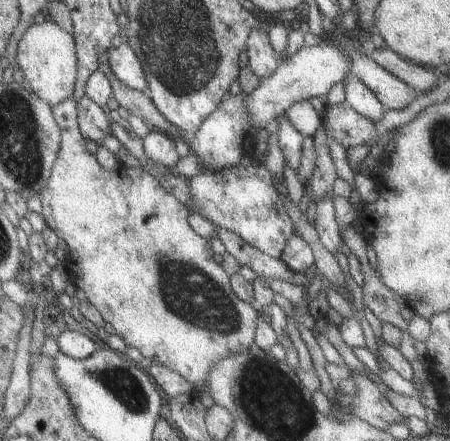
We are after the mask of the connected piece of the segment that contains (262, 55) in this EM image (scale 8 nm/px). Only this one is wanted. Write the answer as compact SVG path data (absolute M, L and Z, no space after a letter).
M261 27L254 28L247 39L247 55L249 68L259 77L265 79L280 65L277 53L273 50L269 40L269 33Z

